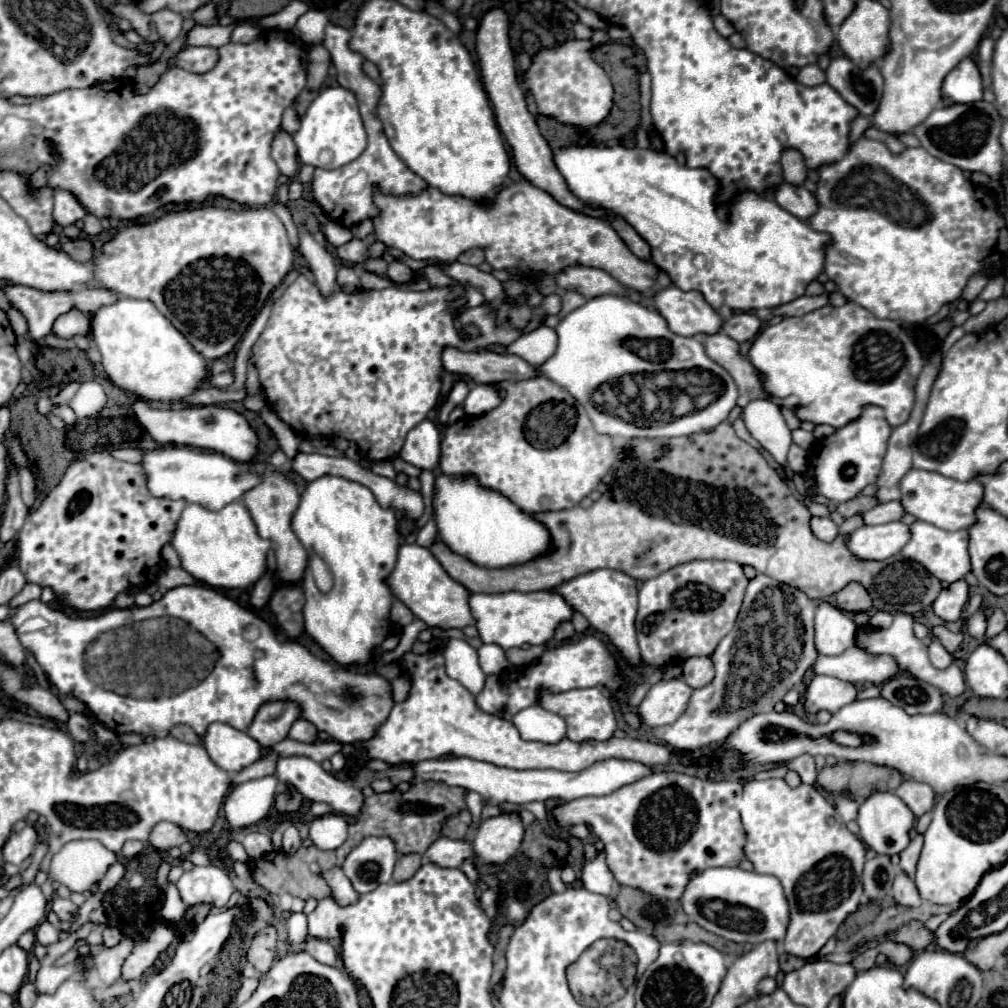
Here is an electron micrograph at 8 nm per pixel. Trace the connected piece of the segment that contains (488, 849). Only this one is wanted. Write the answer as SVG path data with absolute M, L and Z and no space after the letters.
M503 814L485 820L475 838L475 860L483 864L505 864L521 846L525 826L517 814Z

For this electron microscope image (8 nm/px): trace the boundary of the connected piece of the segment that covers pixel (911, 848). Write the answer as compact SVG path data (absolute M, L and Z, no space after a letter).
M913 836L911 844L899 854L901 860L899 860L899 866L903 872L907 872L907 876L915 876L915 866L917 866L917 860L919 860L919 852L921 852L921 846L923 846L923 838L921 836Z

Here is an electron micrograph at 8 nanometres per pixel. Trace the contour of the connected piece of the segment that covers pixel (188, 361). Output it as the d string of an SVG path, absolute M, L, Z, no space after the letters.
M121 298L111 306L103 306L91 320L91 336L97 342L97 348L103 356L101 364L107 376L113 384L117 384L121 390L137 396L139 400L161 400L161 402L177 402L183 400L199 390L199 386L205 382L209 370L207 360L191 348L191 342L155 308L149 300L133 300L133 298Z

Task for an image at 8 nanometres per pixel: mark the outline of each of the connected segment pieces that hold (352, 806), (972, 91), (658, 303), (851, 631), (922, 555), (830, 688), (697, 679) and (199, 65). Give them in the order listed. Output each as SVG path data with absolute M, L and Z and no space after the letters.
M307 756L279 758L279 762L277 762L277 776L279 776L281 782L295 786L295 788L297 788L307 800L311 800L311 802L325 802L325 804L329 804L329 806L333 808L333 812L337 812L337 814L345 814L345 816L351 816L351 818L359 816L359 808L363 806L363 800L365 800L361 788L357 788L357 786L353 786L351 782L339 780L337 776L325 772L319 762L315 762L315 760L307 758Z
M973 58L961 60L943 80L943 96L953 104L969 104L983 98L983 80Z
M669 286L659 290L653 302L671 332L679 336L711 336L723 326L723 318L707 304L701 292L683 292L677 286Z
M821 602L815 612L815 648L821 656L839 656L855 644L855 622L835 604Z
M915 522L915 524L911 524L911 534L913 536L903 546L901 554L905 558L911 558L911 560L917 560L919 564L923 564L941 582L953 584L955 580L963 580L971 572L971 558L967 552L967 540L969 540L967 530L949 532L949 530L935 528L933 524L927 524L927 522Z
M817 674L805 692L805 712L817 714L819 710L837 712L839 708L855 702L857 690L851 682Z
M689 658L683 662L683 680L691 688L707 686L715 676L713 662L709 658Z
M189 46L189 48L181 50L171 60L171 66L175 64L187 72L203 74L203 72L211 72L211 68L215 68L217 60L219 60L217 48L213 48L213 46Z

